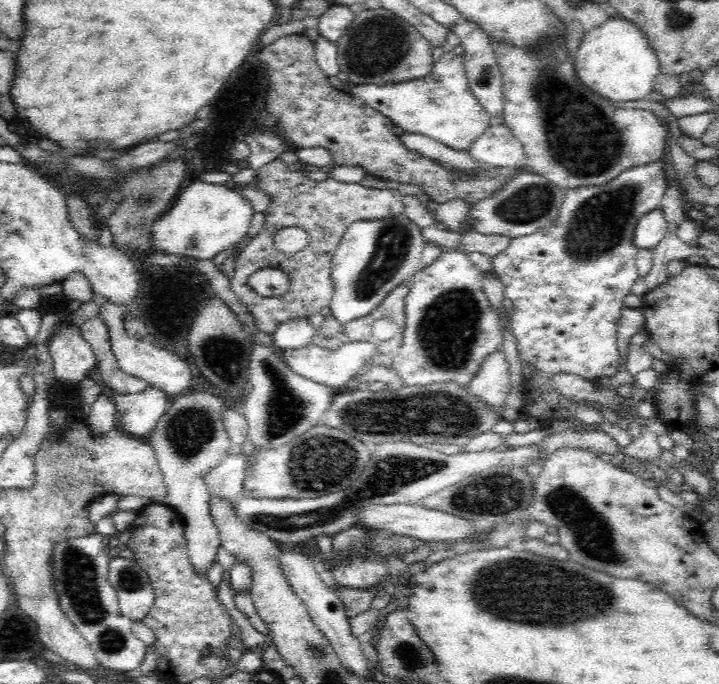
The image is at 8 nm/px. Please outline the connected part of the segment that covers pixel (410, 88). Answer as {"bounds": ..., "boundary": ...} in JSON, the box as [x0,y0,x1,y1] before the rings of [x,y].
{"bounds":[350,49,492,152],"boundary":[[[447,49],[443,55],[433,64],[430,74],[406,82],[392,82],[392,84],[350,84],[351,94],[366,103],[368,108],[380,111],[388,117],[399,132],[420,133],[436,139],[437,142],[454,150],[467,152],[468,148],[476,141],[480,134],[492,123],[490,113],[476,100],[474,93],[470,90],[466,74],[464,57]]]}

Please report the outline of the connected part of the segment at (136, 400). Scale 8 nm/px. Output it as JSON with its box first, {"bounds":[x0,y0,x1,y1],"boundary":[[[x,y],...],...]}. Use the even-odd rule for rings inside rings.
{"bounds":[106,386,169,439],"boundary":[[[151,386],[134,394],[106,394],[117,410],[118,428],[128,436],[143,439],[156,429],[163,418],[169,397],[161,388]]]}

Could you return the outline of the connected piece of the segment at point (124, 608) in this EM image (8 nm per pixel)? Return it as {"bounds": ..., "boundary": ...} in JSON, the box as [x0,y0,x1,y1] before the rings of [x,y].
{"bounds":[108,557,155,622],"boundary":[[[111,557],[108,581],[118,593],[122,614],[130,621],[143,622],[155,601],[148,574],[133,559]]]}

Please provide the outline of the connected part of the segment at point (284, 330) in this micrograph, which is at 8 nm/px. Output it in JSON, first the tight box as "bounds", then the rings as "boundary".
{"bounds":[273,317,315,351],"boundary":[[[308,317],[292,318],[280,323],[273,332],[273,346],[278,351],[294,350],[310,344],[315,330]]]}

